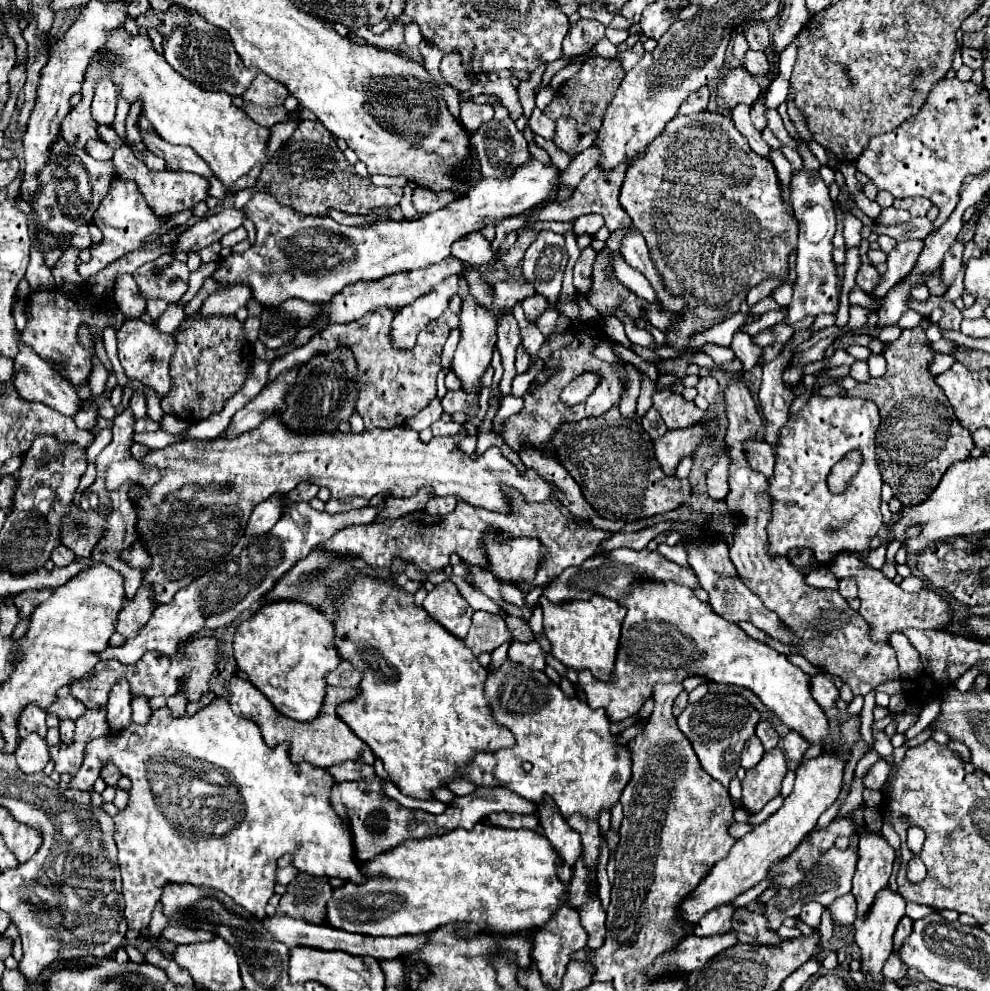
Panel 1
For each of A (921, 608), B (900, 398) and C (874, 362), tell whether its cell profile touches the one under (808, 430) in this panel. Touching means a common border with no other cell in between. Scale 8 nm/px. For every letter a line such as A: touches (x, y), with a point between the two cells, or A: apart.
A: touches (842, 552)
B: touches (878, 429)
C: apart

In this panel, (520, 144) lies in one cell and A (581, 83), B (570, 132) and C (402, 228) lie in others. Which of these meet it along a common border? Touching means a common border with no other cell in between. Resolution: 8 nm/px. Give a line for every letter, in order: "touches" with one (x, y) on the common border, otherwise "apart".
A: apart
B: apart
C: touches (509, 173)

